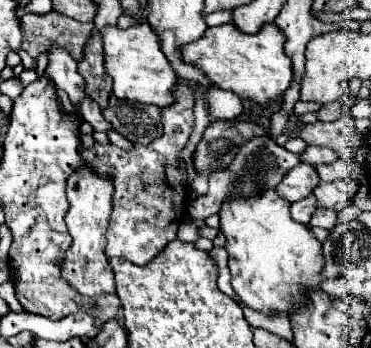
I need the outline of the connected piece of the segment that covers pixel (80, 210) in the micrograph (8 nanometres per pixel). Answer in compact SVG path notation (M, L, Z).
M88 166L78 168L66 182L66 196L68 196L68 212L66 212L66 224L68 232L72 236L72 246L64 254L62 270L60 274L68 284L80 292L86 298L100 298L104 294L116 294L114 286L114 274L108 266L106 258L106 232L108 232L108 220L112 214L112 180L100 178L90 172Z

